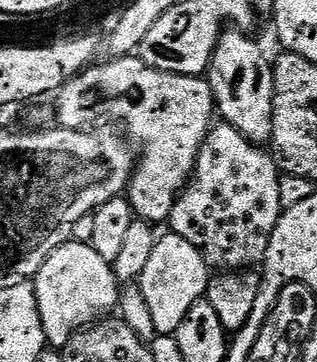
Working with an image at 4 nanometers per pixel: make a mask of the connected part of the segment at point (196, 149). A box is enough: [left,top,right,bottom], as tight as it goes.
[55,55,217,222]

